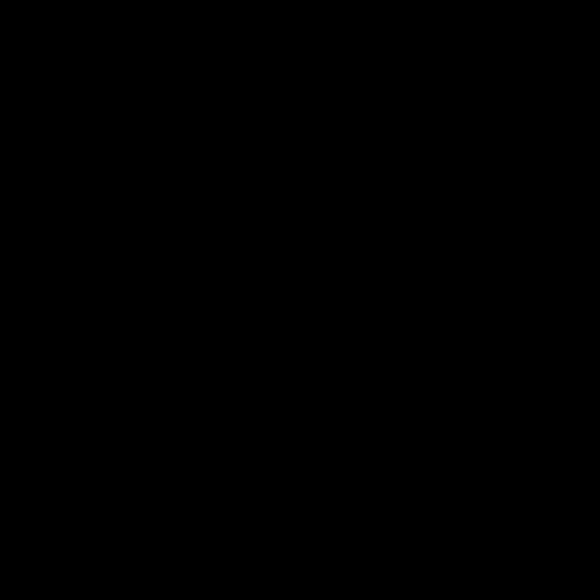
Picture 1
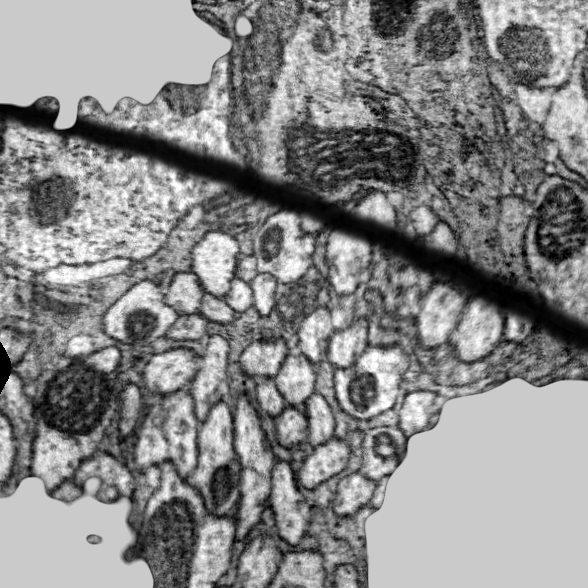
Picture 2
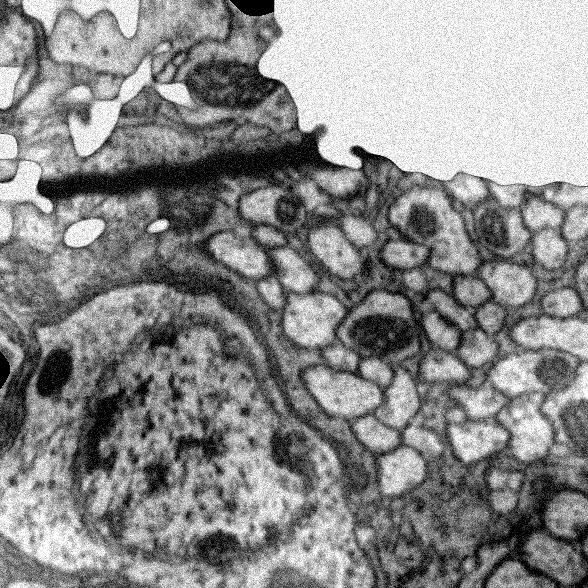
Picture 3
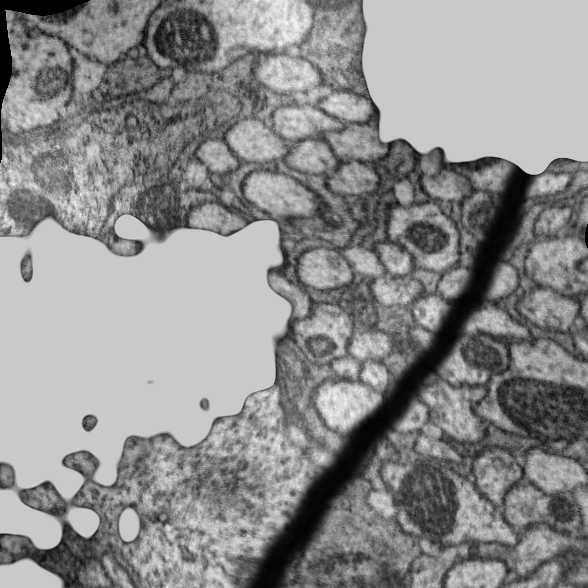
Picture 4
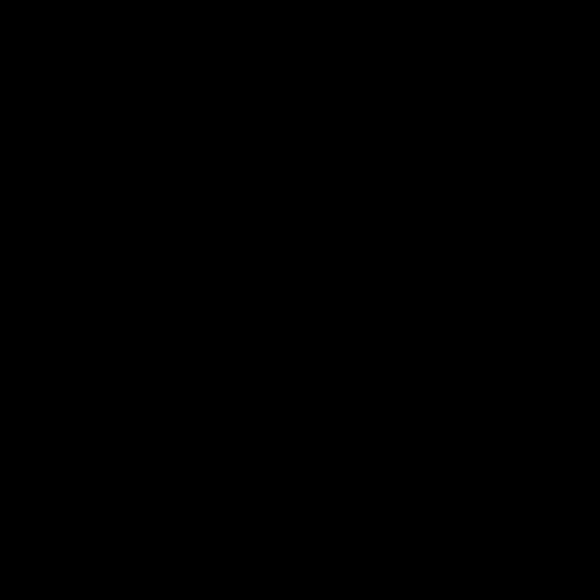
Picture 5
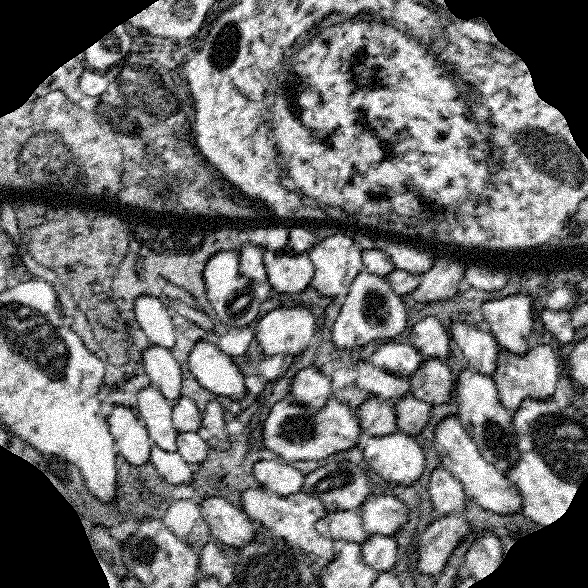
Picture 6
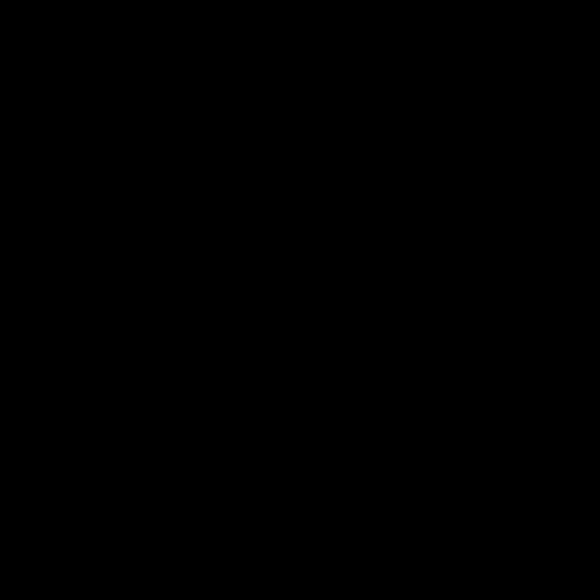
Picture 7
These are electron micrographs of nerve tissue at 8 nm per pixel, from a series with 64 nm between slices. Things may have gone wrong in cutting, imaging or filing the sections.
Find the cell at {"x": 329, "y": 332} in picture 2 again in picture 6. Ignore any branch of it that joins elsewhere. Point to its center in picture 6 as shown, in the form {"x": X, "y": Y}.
{"x": 376, "y": 381}

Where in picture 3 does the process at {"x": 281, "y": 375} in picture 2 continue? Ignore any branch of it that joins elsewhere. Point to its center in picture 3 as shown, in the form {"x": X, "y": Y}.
{"x": 440, "y": 332}

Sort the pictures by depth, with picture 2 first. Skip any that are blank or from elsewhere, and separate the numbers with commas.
2, 4, 6, 3

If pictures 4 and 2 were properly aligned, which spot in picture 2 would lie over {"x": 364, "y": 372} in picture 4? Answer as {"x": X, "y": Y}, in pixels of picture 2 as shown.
{"x": 240, "y": 292}

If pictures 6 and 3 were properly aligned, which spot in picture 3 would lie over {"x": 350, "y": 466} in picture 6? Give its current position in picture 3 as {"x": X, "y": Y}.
{"x": 485, "y": 241}

